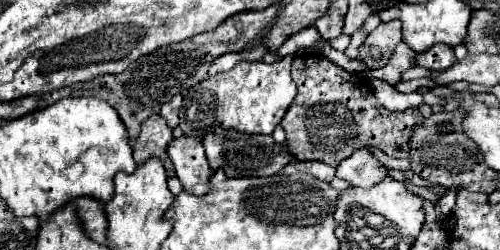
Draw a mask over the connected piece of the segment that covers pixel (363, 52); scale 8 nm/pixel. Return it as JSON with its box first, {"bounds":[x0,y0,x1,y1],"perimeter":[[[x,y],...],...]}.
{"bounds":[360,22,402,68],"perimeter":[[[382,22],[374,32],[368,34],[360,46],[360,58],[368,68],[382,68],[388,64],[396,46],[402,42],[402,22]]]}

